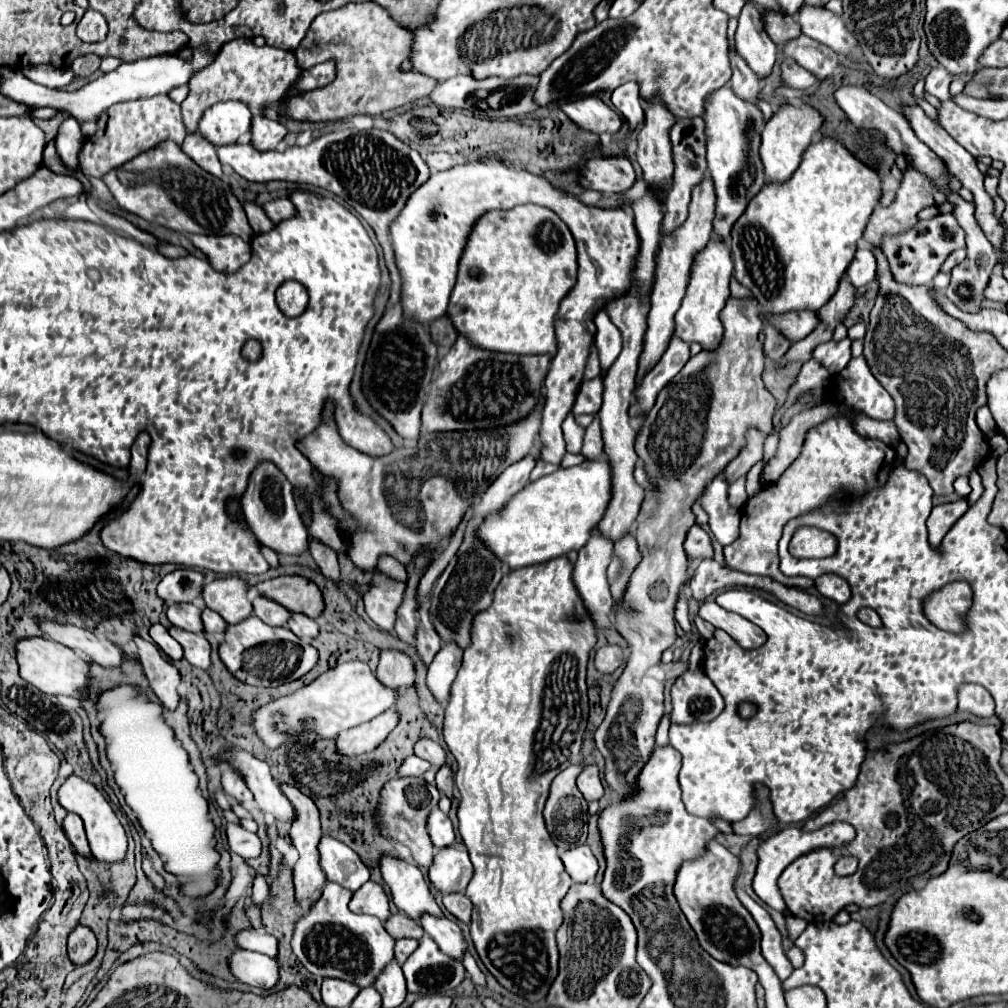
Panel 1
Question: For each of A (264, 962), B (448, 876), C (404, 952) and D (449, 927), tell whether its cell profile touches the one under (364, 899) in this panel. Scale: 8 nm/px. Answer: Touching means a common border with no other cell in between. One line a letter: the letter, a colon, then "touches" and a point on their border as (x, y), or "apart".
A: apart
B: apart
C: apart
D: apart

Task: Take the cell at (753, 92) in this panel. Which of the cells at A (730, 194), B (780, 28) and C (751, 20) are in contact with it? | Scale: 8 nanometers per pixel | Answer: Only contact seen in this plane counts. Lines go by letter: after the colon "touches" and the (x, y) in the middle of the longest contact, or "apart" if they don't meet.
A: touches (740, 97)
B: apart
C: touches (748, 65)

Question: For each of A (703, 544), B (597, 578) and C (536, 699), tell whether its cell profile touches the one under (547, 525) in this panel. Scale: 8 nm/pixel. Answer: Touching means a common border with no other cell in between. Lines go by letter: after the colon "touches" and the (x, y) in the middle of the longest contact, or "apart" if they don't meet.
A: apart
B: touches (589, 537)
C: touches (536, 563)

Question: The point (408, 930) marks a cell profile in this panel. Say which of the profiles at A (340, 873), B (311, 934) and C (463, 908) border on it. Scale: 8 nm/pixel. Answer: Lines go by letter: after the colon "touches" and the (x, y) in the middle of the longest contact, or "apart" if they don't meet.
A: apart
B: touches (388, 932)
C: apart

